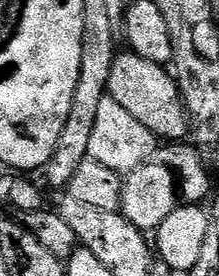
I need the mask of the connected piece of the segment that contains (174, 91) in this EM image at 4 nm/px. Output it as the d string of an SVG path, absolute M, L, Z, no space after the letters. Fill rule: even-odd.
M132 52L118 53L117 59L111 64L107 96L111 100L115 100L115 104L122 106L130 116L135 116L135 120L139 120L139 124L143 124L143 128L151 131L154 138L170 144L180 143L186 137L187 115L185 105L181 99L177 81L173 79L172 73L166 67L155 64L151 60L143 60L139 55Z

